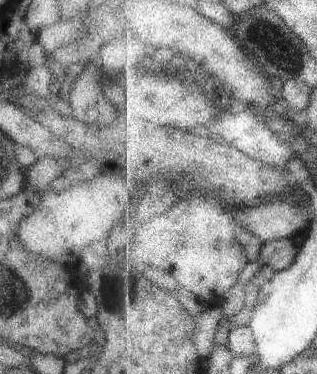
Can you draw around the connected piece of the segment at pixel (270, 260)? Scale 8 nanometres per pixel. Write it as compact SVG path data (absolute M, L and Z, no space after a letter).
M292 237L279 238L263 244L260 266L271 266L276 271L292 268L298 256L298 246Z

